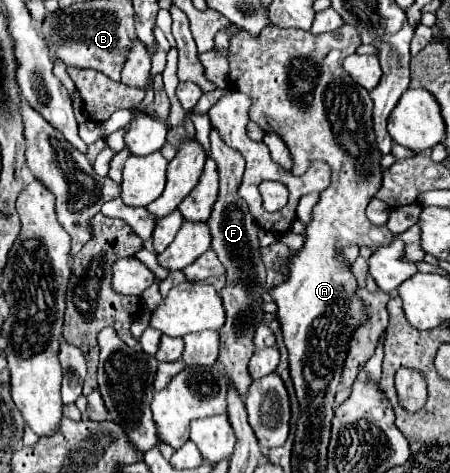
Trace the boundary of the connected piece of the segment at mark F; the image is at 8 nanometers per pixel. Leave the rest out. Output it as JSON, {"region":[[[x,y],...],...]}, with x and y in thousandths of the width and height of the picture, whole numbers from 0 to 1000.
{"region":[[[469,266],[464,296],[469,296],[469,334],[487,351],[487,419],[482,419],[469,461],[464,461],[464,482],[469,482],[469,499],[473,499],[469,529],[482,537],[482,545],[500,562],[500,584],[504,584],[500,609],[491,613],[504,681],[487,698],[491,736],[487,736],[487,753],[482,753],[478,770],[496,774],[496,786],[500,786],[500,799],[509,803],[509,812],[522,812],[522,825],[531,829],[531,837],[544,841],[549,820],[562,808],[562,799],[553,791],[553,761],[567,744],[562,706],[589,668],[584,630],[580,630],[580,622],[589,613],[589,558],[580,550],[580,520],[576,520],[576,503],[571,503],[576,478],[567,474],[544,423],[536,423],[527,410],[536,372],[540,372],[540,355],[544,355],[540,330],[531,330],[531,321],[522,321],[522,313],[504,313],[504,304],[496,304],[496,292],[487,288],[487,275],[478,266]]]}

